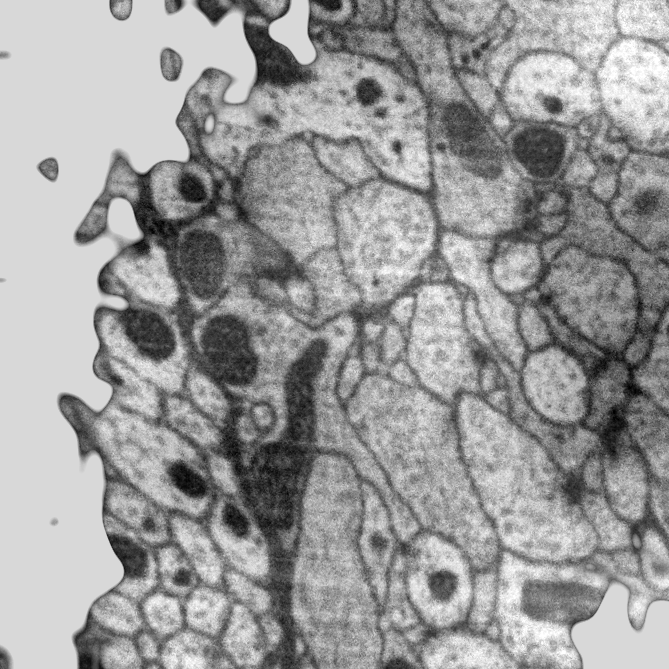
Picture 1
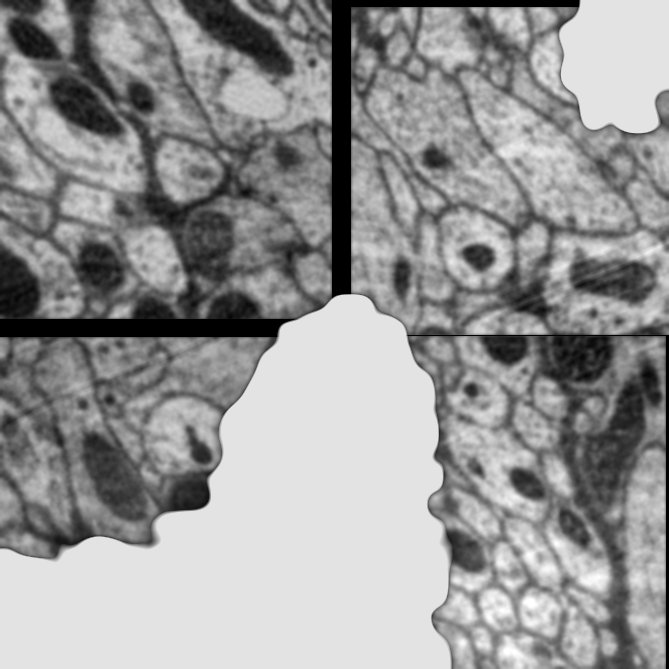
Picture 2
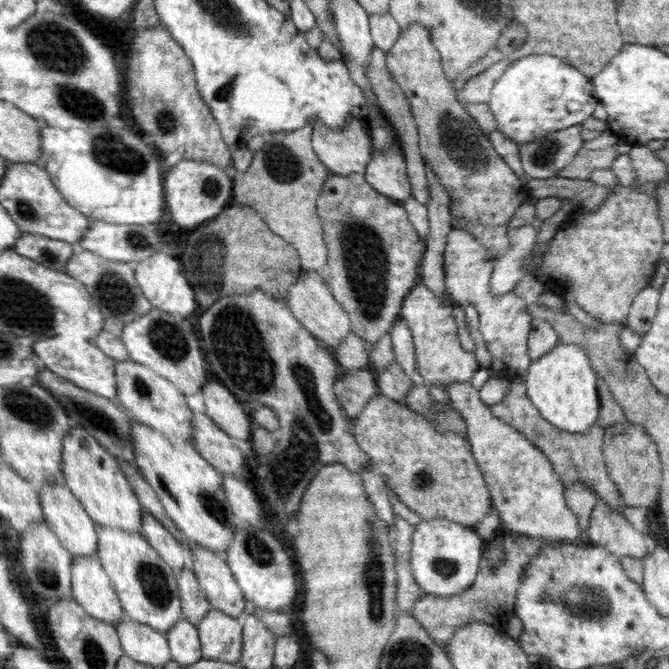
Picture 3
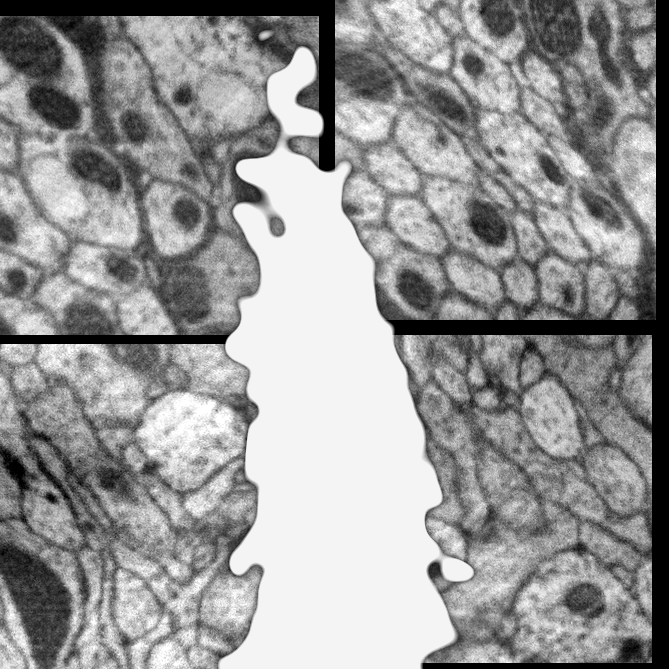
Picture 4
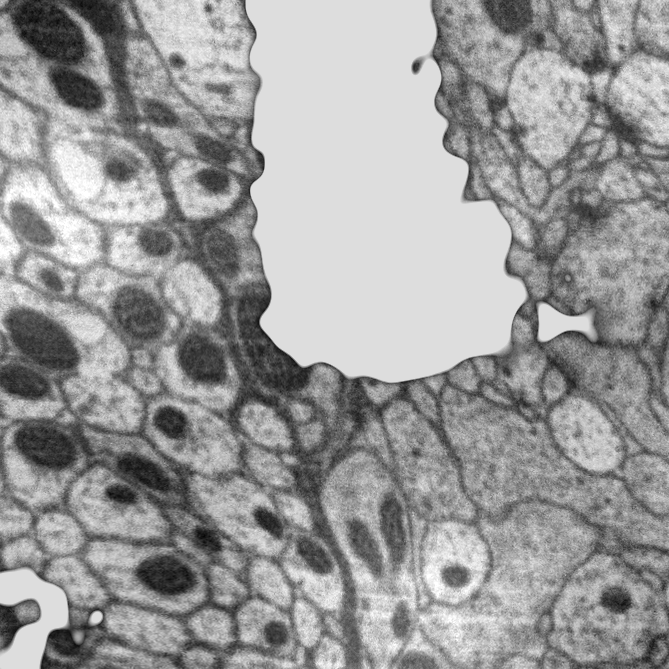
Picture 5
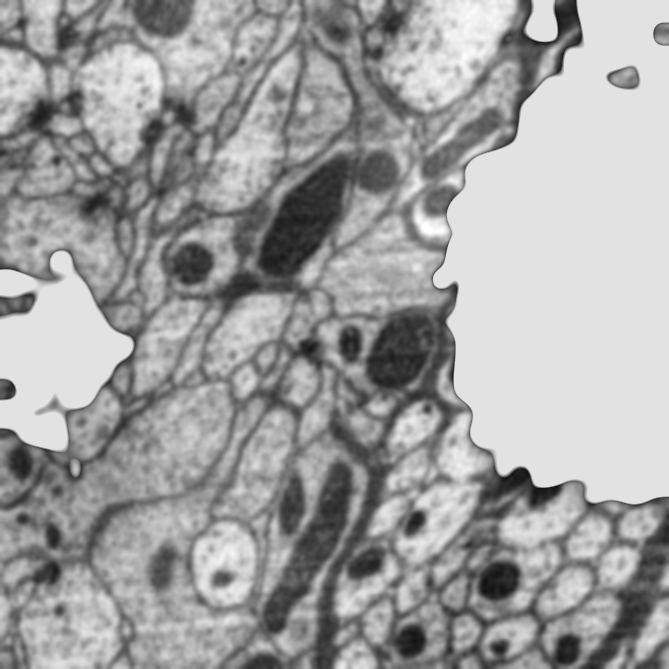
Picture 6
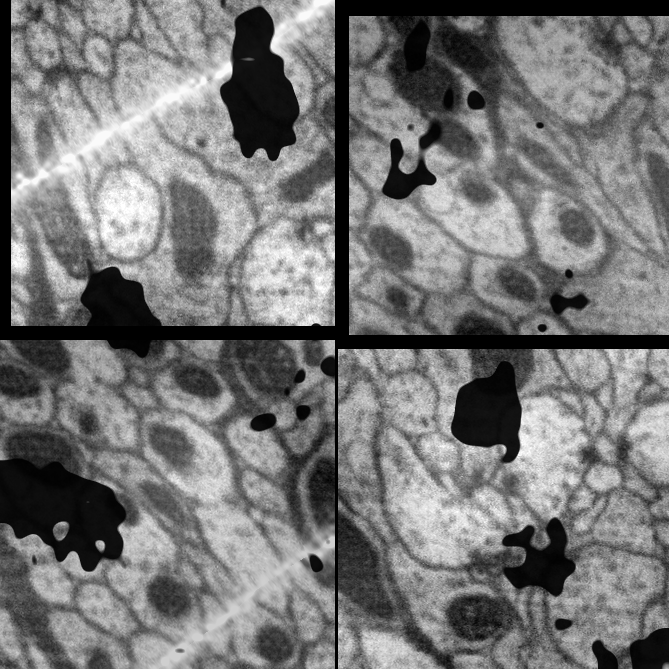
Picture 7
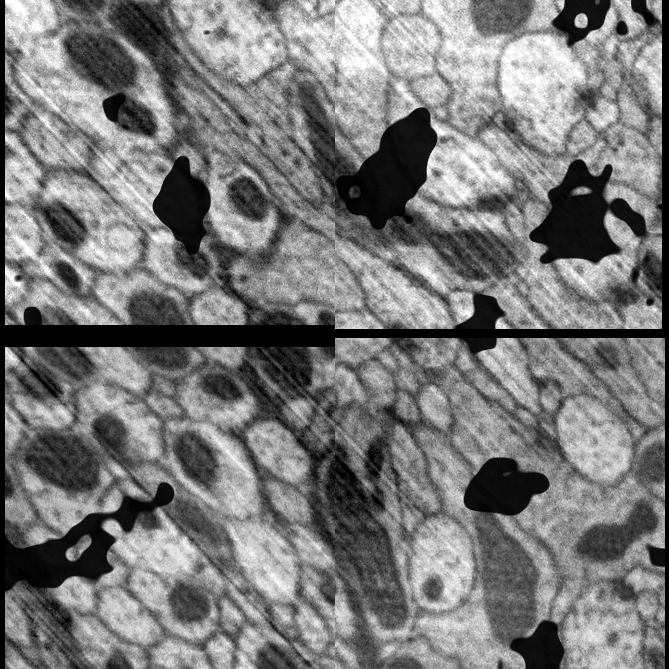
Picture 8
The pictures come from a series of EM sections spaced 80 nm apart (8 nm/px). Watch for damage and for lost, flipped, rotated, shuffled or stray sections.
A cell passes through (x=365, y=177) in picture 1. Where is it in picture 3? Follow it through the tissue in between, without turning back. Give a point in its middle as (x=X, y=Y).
(x=348, y=150)

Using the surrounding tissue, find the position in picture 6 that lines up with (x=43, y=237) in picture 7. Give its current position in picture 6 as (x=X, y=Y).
(x=309, y=587)

